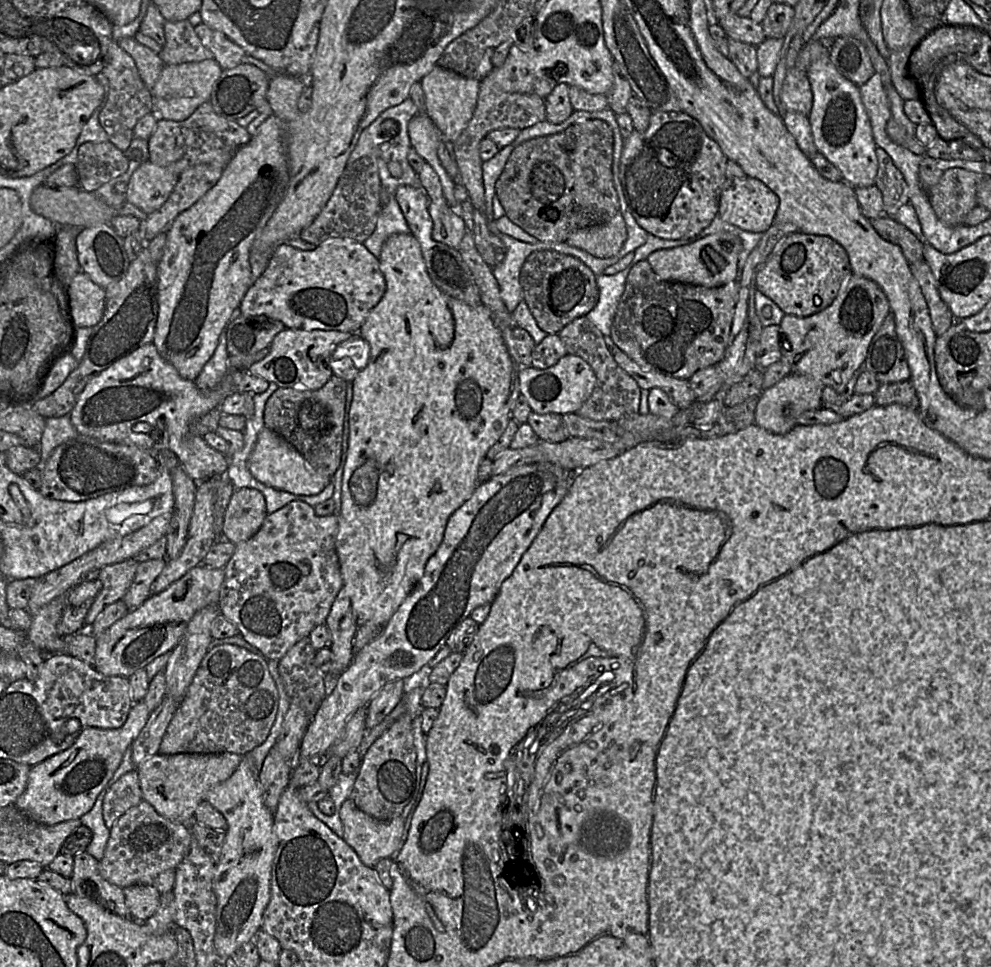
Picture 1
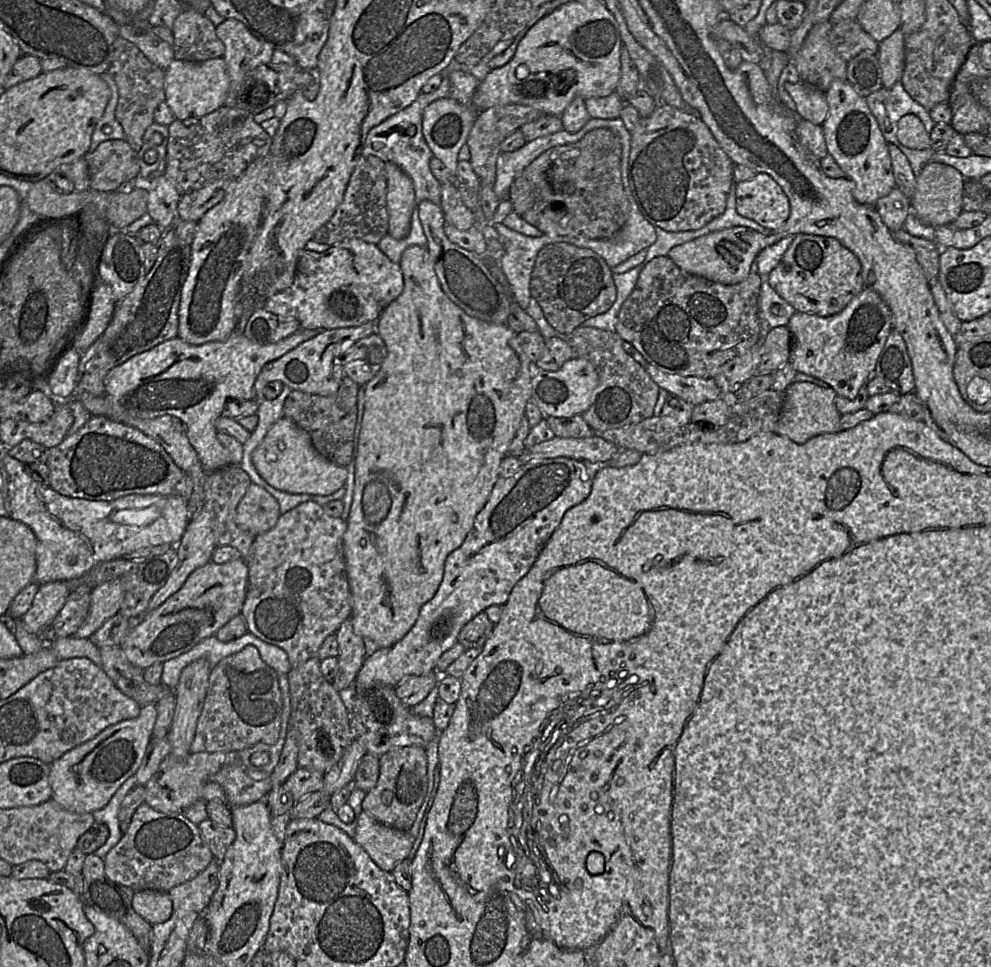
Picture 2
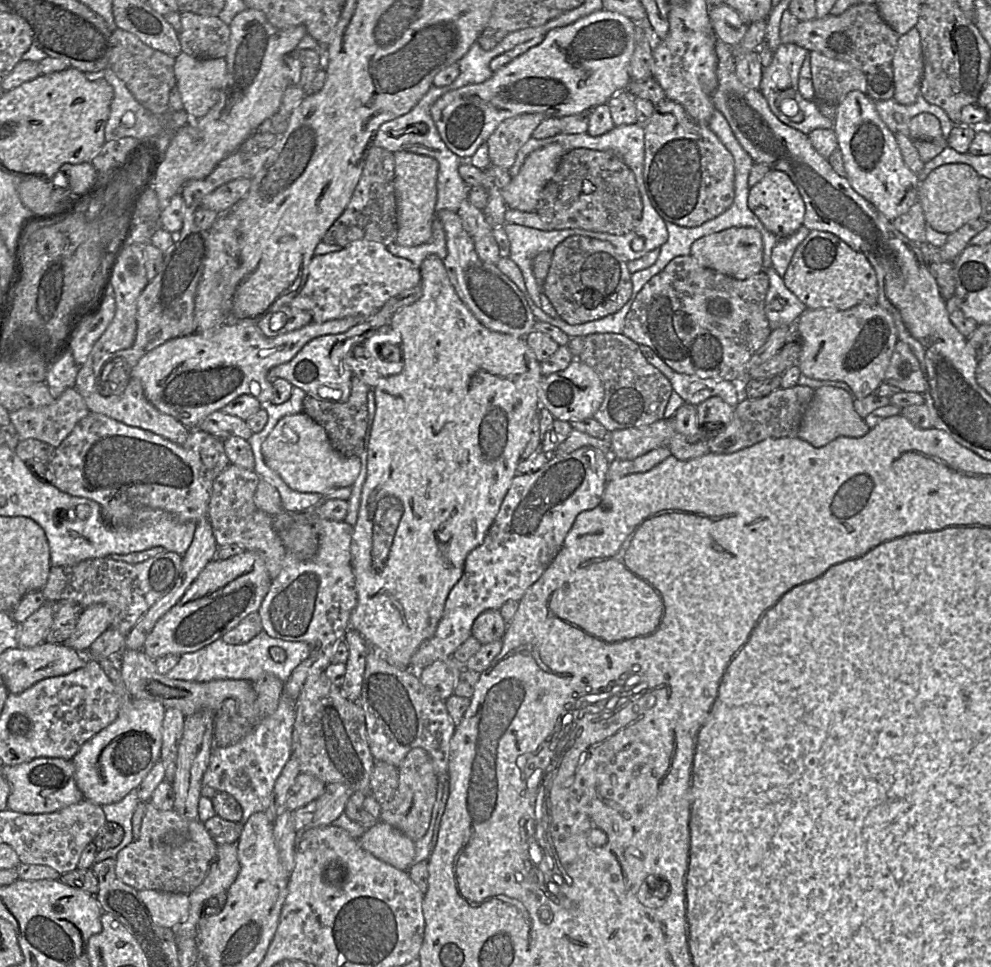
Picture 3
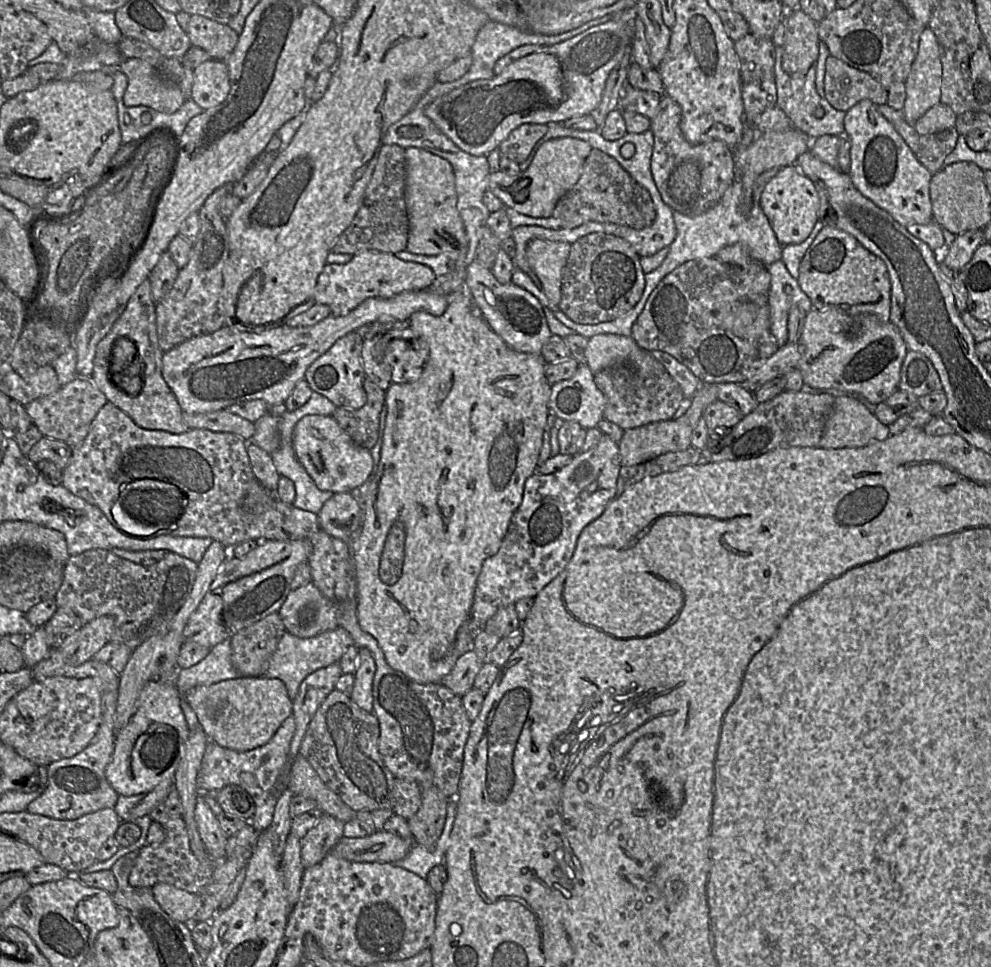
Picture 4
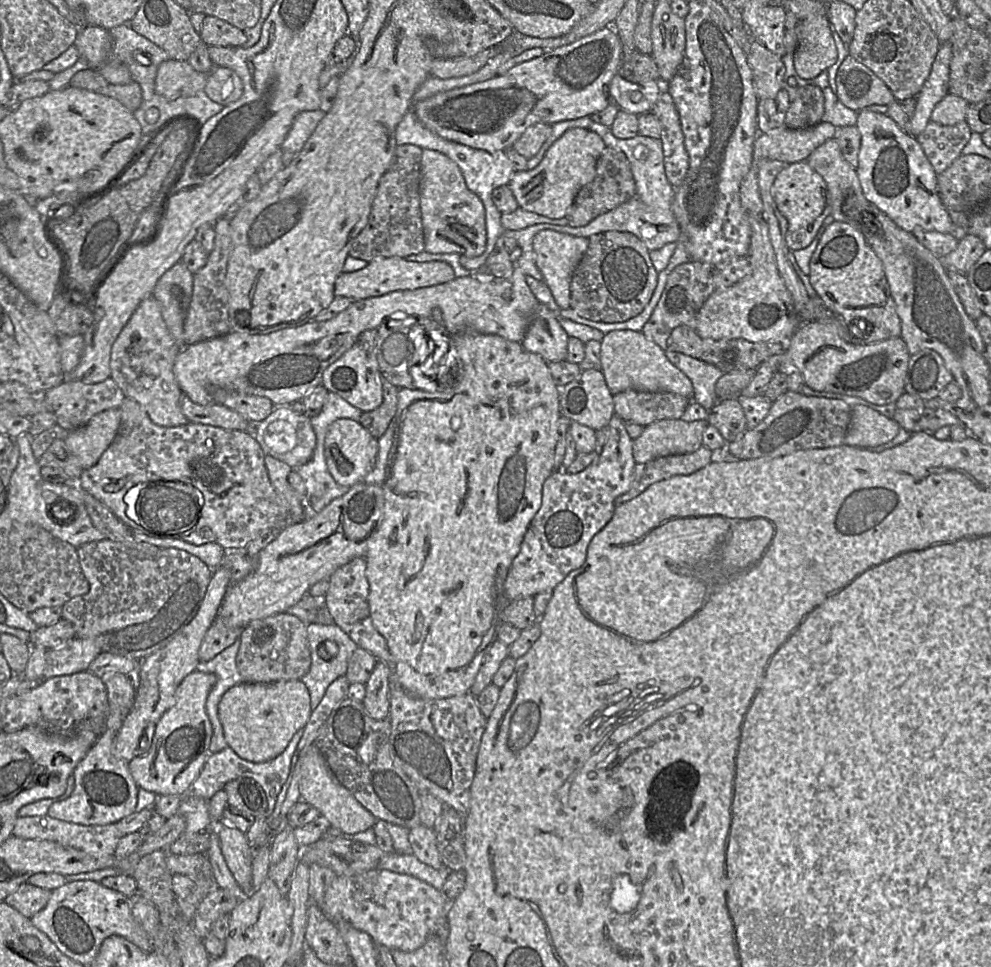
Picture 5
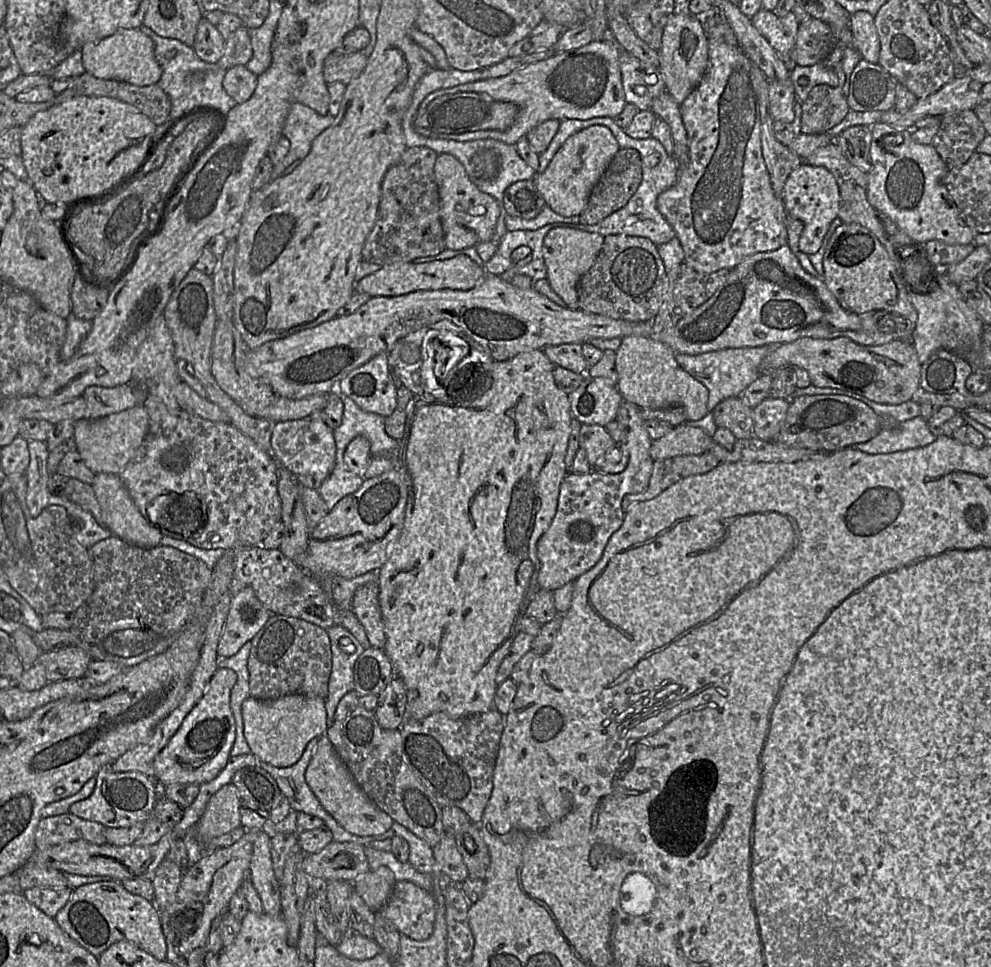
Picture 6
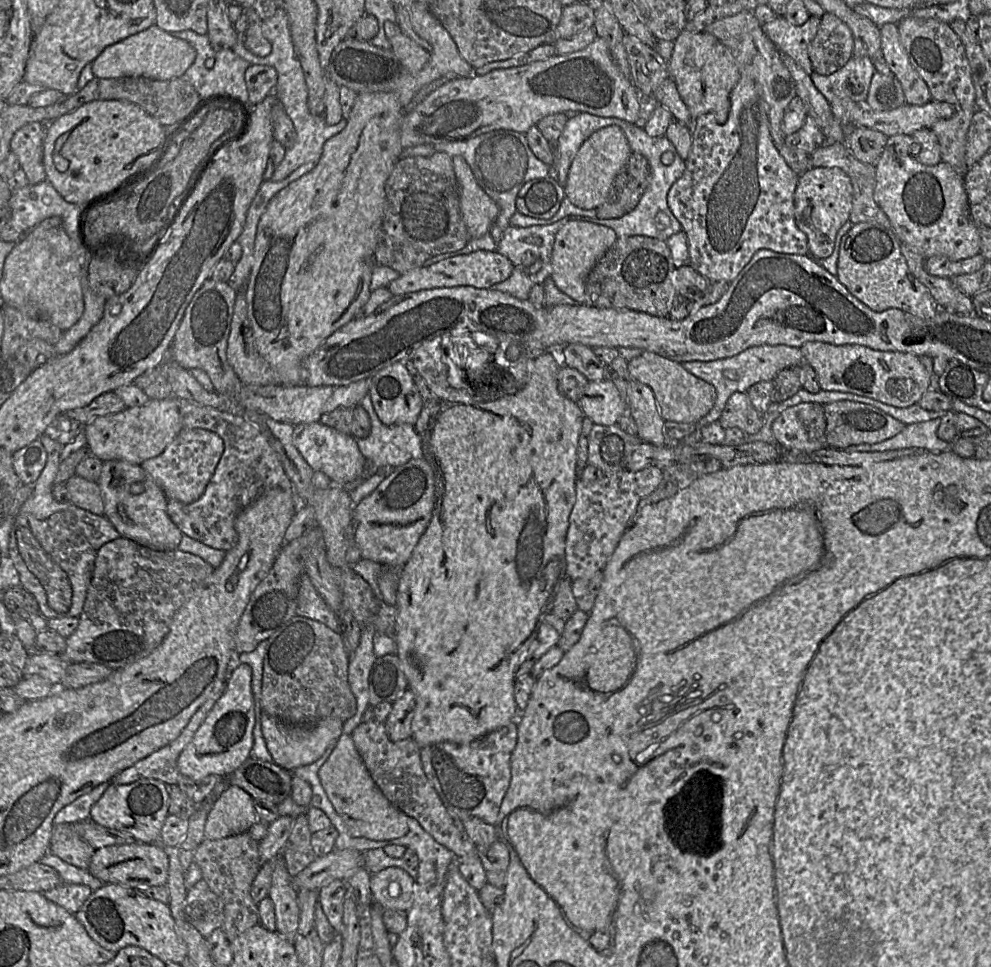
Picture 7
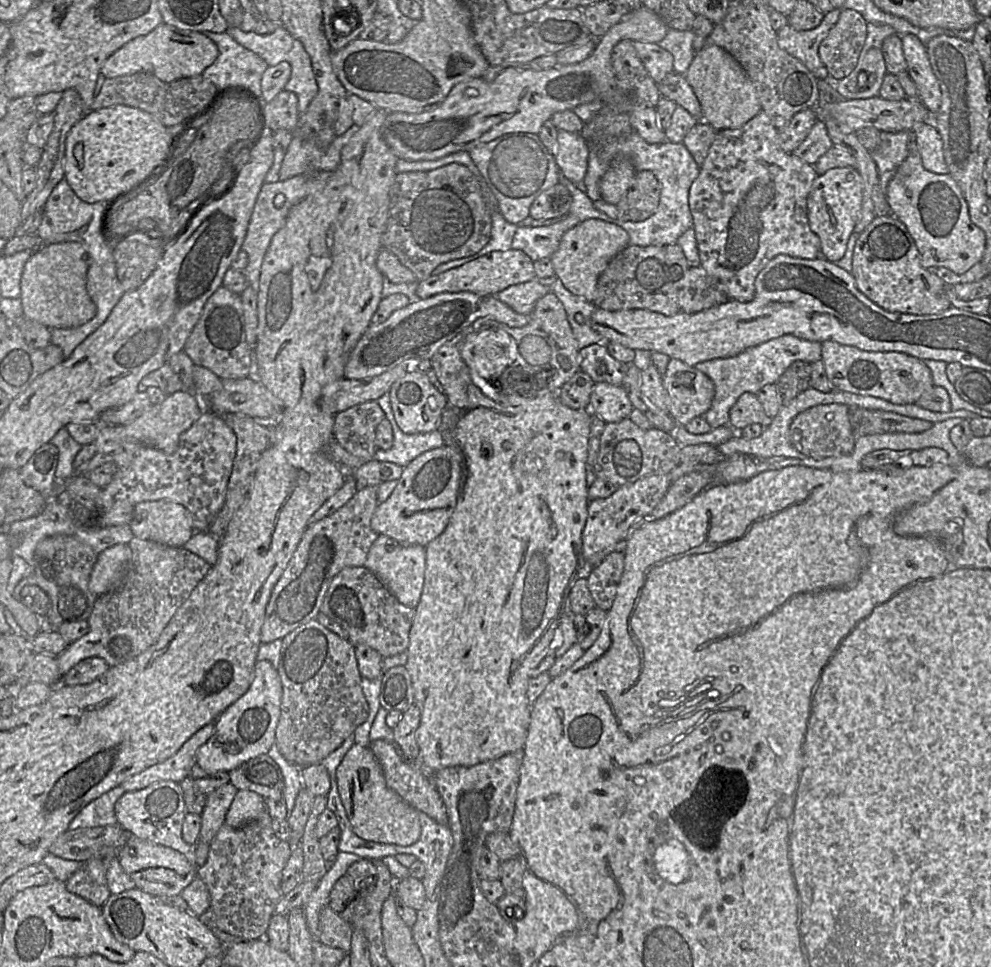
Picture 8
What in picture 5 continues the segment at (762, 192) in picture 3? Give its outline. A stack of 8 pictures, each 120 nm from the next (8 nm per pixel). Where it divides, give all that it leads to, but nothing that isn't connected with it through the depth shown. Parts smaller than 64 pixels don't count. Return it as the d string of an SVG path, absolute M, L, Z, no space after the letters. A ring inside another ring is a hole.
M807 162L787 164L776 176L771 195L778 210L787 219L786 244L791 251L811 244L825 218L831 215L829 193L825 180Z

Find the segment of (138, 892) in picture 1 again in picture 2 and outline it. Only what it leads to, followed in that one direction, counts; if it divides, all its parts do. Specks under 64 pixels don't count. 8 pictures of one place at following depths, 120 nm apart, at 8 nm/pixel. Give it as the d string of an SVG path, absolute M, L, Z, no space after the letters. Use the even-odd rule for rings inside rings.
M137 890L132 899L133 909L150 924L167 921L172 914L172 900L166 891Z

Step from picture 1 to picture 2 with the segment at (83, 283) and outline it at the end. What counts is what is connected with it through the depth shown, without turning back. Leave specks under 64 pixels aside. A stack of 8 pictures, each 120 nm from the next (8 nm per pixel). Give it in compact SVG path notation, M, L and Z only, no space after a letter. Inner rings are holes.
M98 281L87 326L74 344L78 353L82 355L103 334L113 317L115 306L116 299L110 287Z

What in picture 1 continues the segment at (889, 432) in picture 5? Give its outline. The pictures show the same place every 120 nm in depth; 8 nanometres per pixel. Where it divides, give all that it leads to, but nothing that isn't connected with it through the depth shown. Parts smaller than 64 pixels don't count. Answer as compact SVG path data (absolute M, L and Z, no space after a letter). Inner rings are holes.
M791 372L778 383L760 393L755 409L755 424L773 434L787 434L798 424L796 418L800 414L822 408L823 387L808 376Z

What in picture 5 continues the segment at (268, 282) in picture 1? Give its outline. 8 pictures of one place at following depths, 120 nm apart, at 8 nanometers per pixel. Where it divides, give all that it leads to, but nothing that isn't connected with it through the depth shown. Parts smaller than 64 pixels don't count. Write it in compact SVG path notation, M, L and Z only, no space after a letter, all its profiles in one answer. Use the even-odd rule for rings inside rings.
M401 257L390 258L374 258L368 262L368 265L355 272L342 272L336 279L334 284L334 294L339 297L351 298L354 301L362 300L370 297L382 296L384 294L400 291L414 290L434 286L446 282L450 282L456 278L453 268L442 261L431 262L411 262Z

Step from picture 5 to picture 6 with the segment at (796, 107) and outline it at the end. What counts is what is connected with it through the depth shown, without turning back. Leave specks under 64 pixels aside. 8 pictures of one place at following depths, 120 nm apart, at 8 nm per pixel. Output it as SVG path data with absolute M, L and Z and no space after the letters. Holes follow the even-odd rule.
M816 85L800 105L801 133L828 132L849 113L846 96L839 88Z

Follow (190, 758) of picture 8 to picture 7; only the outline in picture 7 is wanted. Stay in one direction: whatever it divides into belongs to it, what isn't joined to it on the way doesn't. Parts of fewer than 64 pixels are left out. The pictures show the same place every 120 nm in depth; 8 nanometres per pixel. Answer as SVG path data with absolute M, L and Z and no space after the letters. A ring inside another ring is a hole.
M208 699L196 711L187 726L174 741L121 771L112 781L125 785L142 778L151 778L162 781L167 785L176 784L181 775L177 767L178 757L191 742L195 732L205 720L214 703L214 699Z

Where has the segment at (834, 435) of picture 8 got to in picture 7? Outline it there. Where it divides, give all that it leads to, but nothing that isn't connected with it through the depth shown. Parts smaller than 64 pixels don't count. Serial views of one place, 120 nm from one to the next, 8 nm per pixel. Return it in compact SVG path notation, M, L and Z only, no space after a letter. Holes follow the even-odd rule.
M804 402L786 408L773 422L777 444L801 452L813 452L827 446L824 405Z

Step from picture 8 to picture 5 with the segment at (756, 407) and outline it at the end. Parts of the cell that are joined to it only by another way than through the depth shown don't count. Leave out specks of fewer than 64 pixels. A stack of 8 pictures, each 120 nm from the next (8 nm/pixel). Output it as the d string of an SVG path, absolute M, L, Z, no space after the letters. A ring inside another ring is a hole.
M736 396L718 401L709 410L706 421L721 433L727 443L735 441L747 430L746 417Z

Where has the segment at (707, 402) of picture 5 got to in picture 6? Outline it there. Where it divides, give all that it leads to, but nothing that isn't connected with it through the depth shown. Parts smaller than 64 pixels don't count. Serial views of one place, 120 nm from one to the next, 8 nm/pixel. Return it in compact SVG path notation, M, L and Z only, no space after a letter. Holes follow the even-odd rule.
M781 344L727 348L698 355L675 353L675 359L684 371L707 387L709 391L707 408L708 412L712 412L720 402L741 396L744 390L762 374L760 366L763 359L779 345Z

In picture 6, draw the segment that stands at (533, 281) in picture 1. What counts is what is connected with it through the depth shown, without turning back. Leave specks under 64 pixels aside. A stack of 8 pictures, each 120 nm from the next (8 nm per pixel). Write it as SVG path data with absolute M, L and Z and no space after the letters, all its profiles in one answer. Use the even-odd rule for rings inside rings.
M608 235L592 267L577 284L579 309L630 322L652 321L669 291L668 273L658 247L645 237Z

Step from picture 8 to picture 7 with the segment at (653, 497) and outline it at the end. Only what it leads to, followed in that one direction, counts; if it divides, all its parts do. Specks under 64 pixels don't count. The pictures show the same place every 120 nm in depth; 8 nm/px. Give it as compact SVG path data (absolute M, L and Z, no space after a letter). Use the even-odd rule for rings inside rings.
M648 466L639 471L605 473L595 482L584 482L580 477L576 482L576 501L569 517L569 527L565 540L564 576L576 580L603 570L611 557L622 534L639 512L639 503L659 486L663 477L662 469Z

